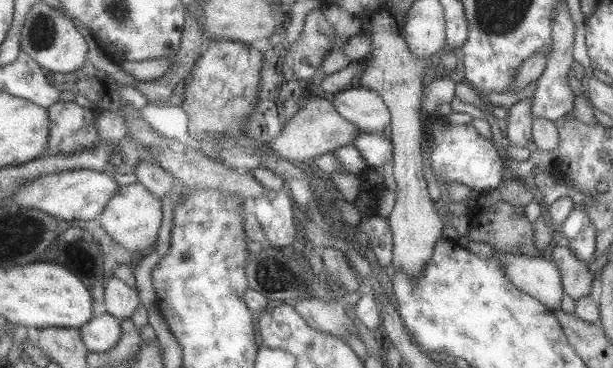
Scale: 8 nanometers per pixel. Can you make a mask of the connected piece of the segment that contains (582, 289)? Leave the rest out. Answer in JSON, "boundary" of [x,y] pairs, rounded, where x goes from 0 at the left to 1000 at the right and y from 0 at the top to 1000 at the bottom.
{"boundary":[[[920,660],[902,671],[897,707],[910,728],[917,791],[923,802],[940,818],[964,796],[967,750],[961,731],[961,709],[940,701],[927,666]]]}

